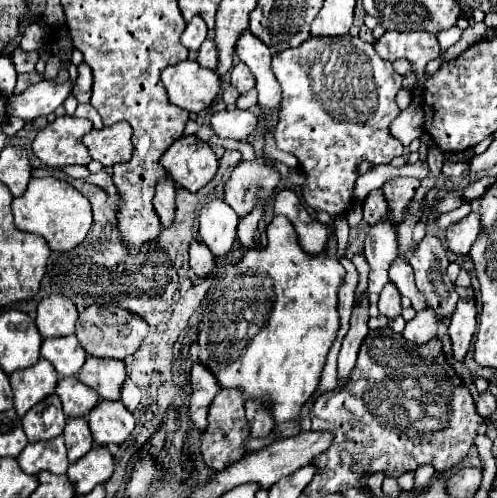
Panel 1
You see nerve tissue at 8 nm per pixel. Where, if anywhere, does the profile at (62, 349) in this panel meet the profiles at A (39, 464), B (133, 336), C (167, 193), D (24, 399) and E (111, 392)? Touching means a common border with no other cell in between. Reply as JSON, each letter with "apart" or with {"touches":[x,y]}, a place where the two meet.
{"A":"apart","B":{"touches":[80,344]},"C":"apart","D":{"touches":[52,366]},"E":{"touches":[82,366]}}

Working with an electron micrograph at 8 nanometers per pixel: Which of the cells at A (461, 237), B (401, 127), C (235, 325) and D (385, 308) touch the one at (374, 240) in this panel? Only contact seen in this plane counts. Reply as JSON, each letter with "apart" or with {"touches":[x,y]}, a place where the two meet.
{"A":"apart","B":"apart","C":"apart","D":{"touches":[379,297]}}

